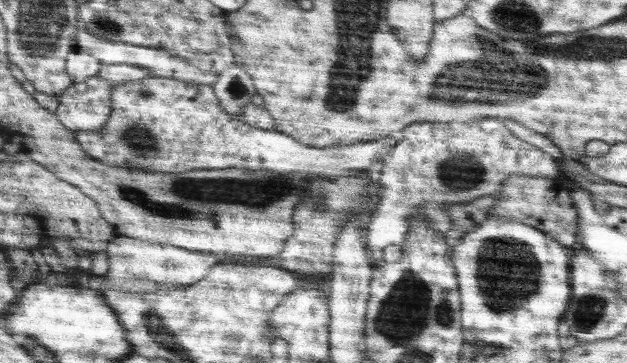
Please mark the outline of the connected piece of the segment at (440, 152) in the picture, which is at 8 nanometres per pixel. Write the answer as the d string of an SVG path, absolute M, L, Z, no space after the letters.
M484 117L470 123L414 123L399 132L399 142L385 157L376 178L379 179L379 193L373 195L376 204L372 217L365 229L366 249L372 267L384 263L382 256L385 247L401 246L409 230L410 217L417 211L423 211L429 227L436 231L448 232L453 229L453 221L445 209L452 204L465 204L469 201L497 193L501 183L512 174L553 178L557 174L556 161L535 145L517 138L500 117Z

